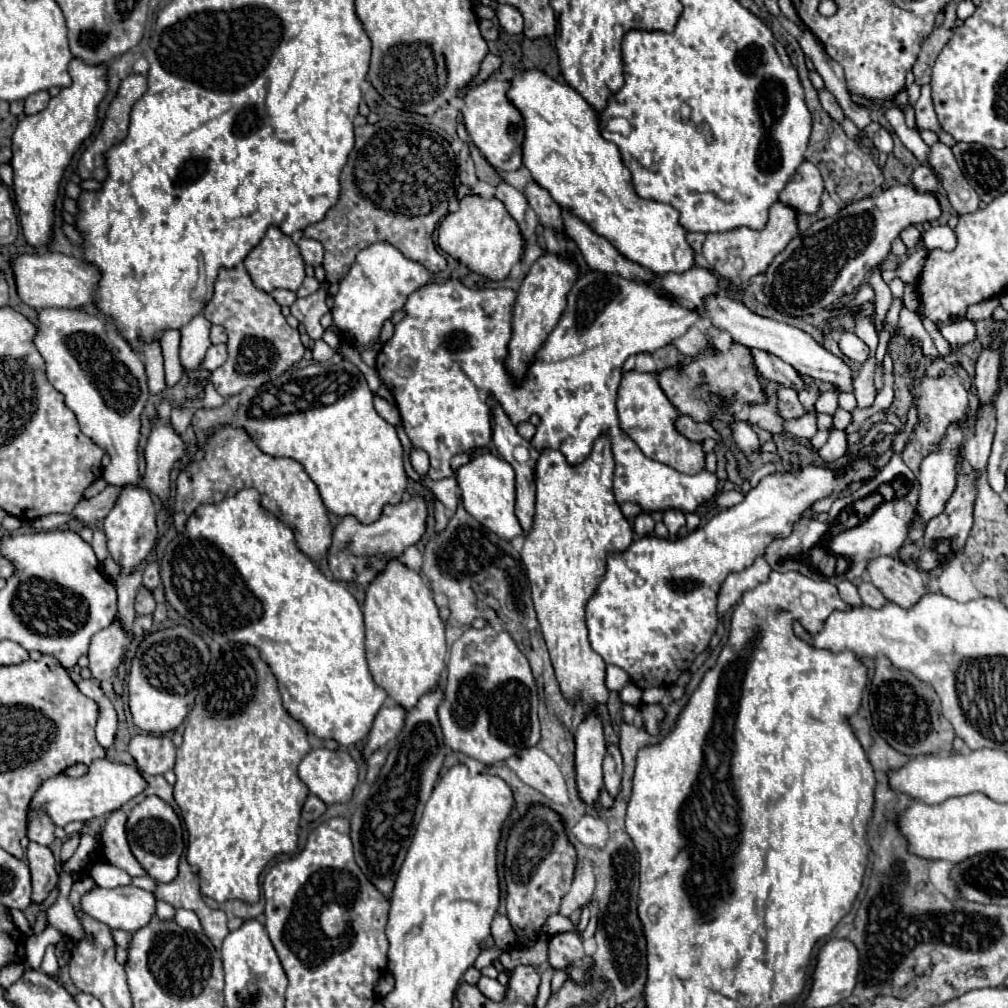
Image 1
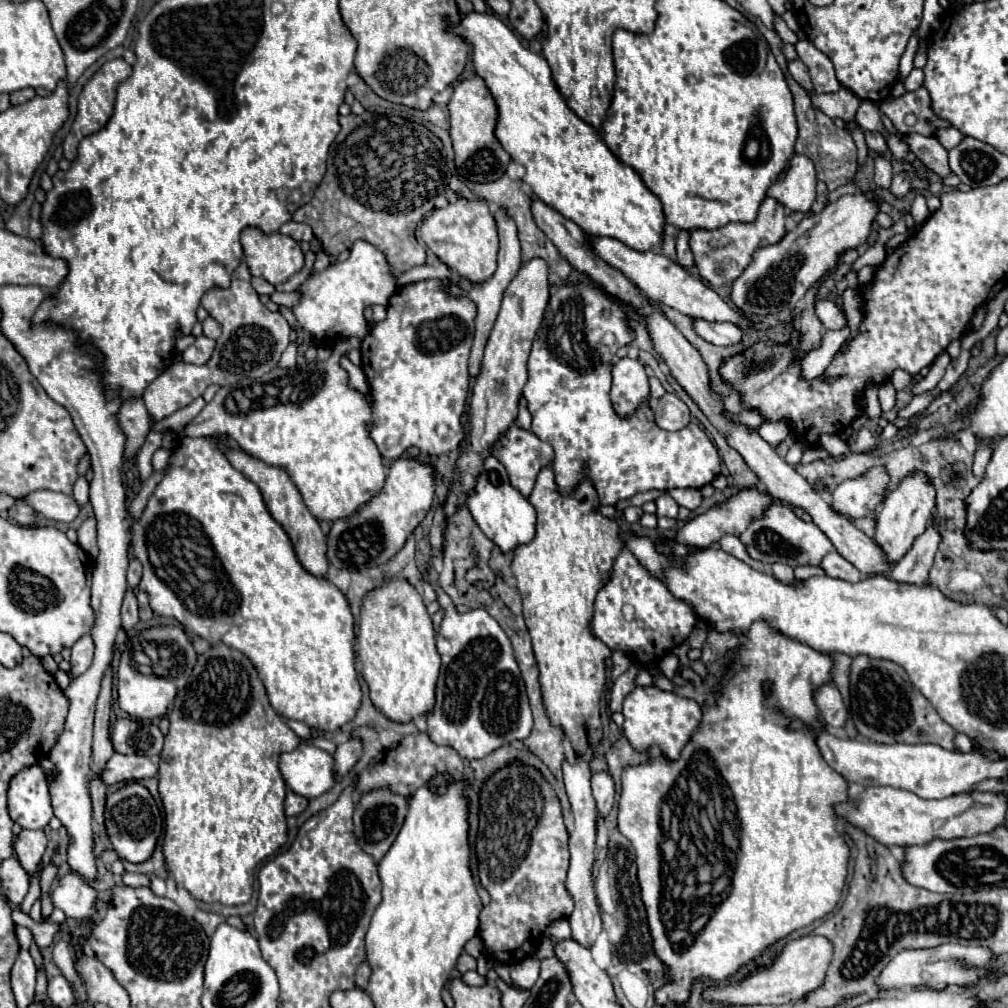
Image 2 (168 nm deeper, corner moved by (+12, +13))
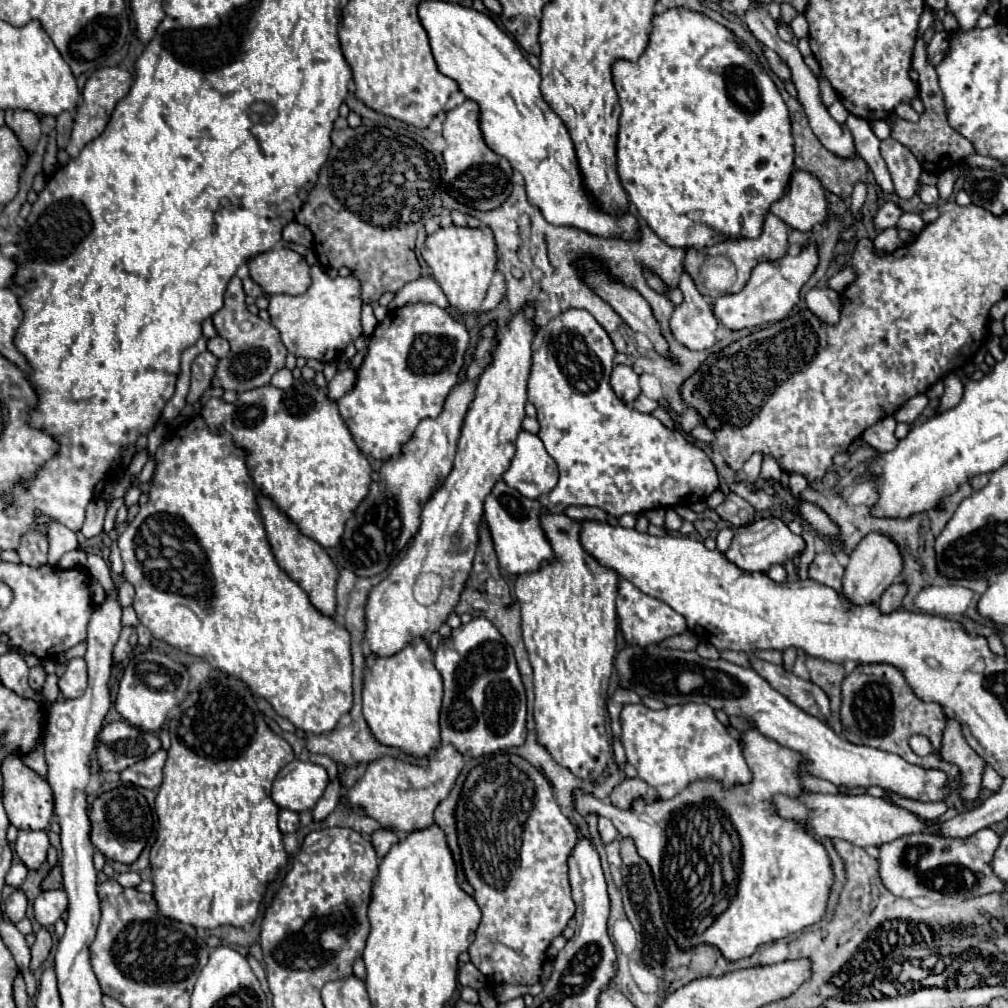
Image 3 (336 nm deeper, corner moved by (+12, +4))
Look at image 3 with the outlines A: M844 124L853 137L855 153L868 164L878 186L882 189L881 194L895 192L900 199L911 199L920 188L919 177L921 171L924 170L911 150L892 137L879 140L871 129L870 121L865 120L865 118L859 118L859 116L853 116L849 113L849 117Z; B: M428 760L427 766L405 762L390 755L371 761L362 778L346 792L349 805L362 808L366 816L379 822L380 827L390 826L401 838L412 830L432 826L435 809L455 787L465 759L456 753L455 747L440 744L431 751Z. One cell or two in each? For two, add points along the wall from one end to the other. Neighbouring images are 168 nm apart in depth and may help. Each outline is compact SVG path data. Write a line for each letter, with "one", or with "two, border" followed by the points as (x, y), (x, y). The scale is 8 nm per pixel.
A: two, border (880, 140), (880, 156), (886, 164), (894, 191)
B: one

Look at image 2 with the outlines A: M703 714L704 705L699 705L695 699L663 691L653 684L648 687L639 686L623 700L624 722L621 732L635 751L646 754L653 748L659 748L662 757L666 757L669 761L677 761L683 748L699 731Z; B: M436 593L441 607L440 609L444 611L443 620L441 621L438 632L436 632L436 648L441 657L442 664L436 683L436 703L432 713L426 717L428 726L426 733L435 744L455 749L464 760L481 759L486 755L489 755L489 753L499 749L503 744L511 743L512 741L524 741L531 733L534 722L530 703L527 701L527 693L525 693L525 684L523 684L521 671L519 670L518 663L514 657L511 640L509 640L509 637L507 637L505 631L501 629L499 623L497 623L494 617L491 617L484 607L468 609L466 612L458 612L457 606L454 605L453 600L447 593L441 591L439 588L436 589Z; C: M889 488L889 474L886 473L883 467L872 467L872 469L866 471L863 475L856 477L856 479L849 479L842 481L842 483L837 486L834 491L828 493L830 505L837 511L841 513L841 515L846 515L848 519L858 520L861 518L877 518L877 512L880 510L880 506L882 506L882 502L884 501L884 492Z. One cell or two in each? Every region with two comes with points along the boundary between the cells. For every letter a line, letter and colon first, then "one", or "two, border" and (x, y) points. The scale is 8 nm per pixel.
A: one
B: one
C: one

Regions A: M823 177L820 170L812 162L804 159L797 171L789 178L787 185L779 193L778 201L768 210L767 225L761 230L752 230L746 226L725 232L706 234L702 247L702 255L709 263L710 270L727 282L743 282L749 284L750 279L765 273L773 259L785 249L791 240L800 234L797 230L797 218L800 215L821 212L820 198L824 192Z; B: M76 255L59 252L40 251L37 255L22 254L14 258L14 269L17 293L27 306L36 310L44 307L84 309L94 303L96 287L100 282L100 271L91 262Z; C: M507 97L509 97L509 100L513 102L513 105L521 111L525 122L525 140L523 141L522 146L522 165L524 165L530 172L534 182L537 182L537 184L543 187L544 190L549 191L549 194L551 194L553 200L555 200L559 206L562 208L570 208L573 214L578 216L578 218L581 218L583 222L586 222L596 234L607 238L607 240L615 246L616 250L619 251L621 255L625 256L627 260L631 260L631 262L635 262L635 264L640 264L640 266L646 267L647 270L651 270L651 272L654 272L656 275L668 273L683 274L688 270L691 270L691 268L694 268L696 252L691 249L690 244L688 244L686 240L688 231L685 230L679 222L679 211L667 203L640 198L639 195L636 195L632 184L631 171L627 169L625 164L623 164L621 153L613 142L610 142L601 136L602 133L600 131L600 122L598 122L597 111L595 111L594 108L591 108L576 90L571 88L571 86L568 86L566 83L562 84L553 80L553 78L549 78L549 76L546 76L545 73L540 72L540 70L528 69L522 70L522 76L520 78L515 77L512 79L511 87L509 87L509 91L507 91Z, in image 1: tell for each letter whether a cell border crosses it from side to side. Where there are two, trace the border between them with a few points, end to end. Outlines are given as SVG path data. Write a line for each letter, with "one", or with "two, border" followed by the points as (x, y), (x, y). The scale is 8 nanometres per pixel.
A: two, border (778, 201), (786, 203), (799, 215)
B: one
C: one

